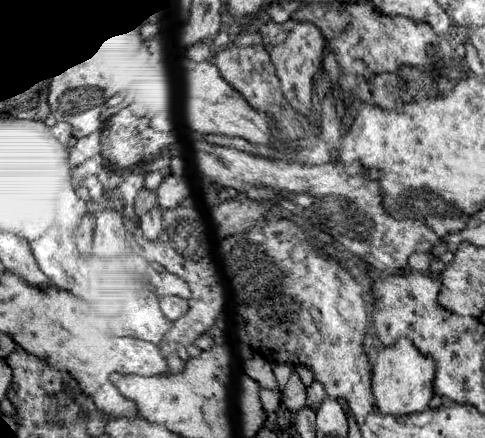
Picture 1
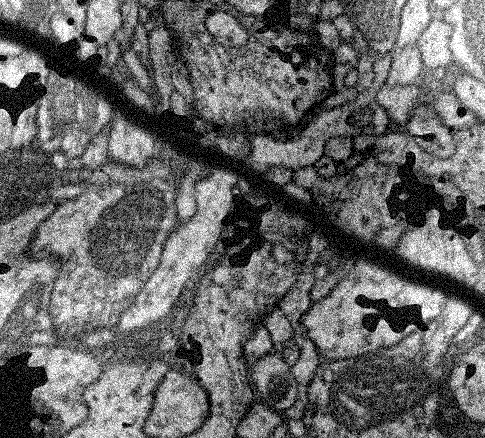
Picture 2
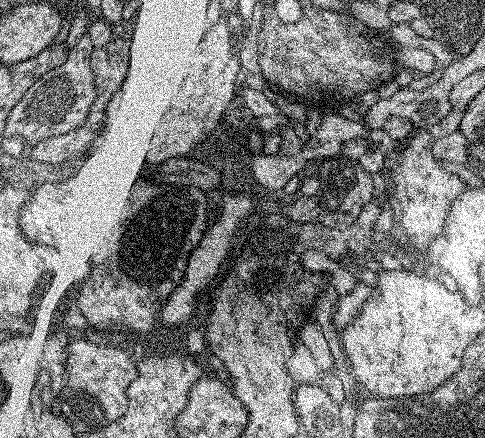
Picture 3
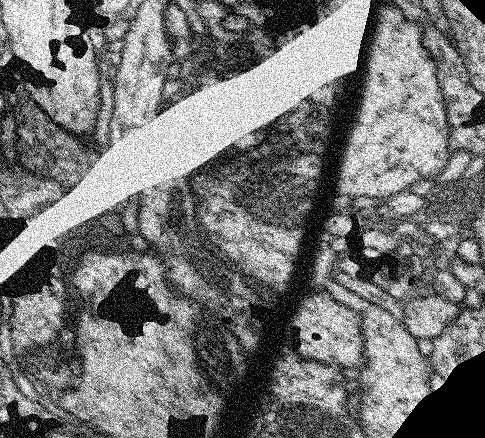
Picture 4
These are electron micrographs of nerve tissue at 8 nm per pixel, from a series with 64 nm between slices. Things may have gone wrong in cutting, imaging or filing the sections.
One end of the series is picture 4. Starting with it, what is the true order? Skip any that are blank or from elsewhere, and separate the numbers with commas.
4, 1, 3, 2

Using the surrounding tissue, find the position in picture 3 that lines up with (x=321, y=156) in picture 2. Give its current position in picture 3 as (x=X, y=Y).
(x=381, y=134)

